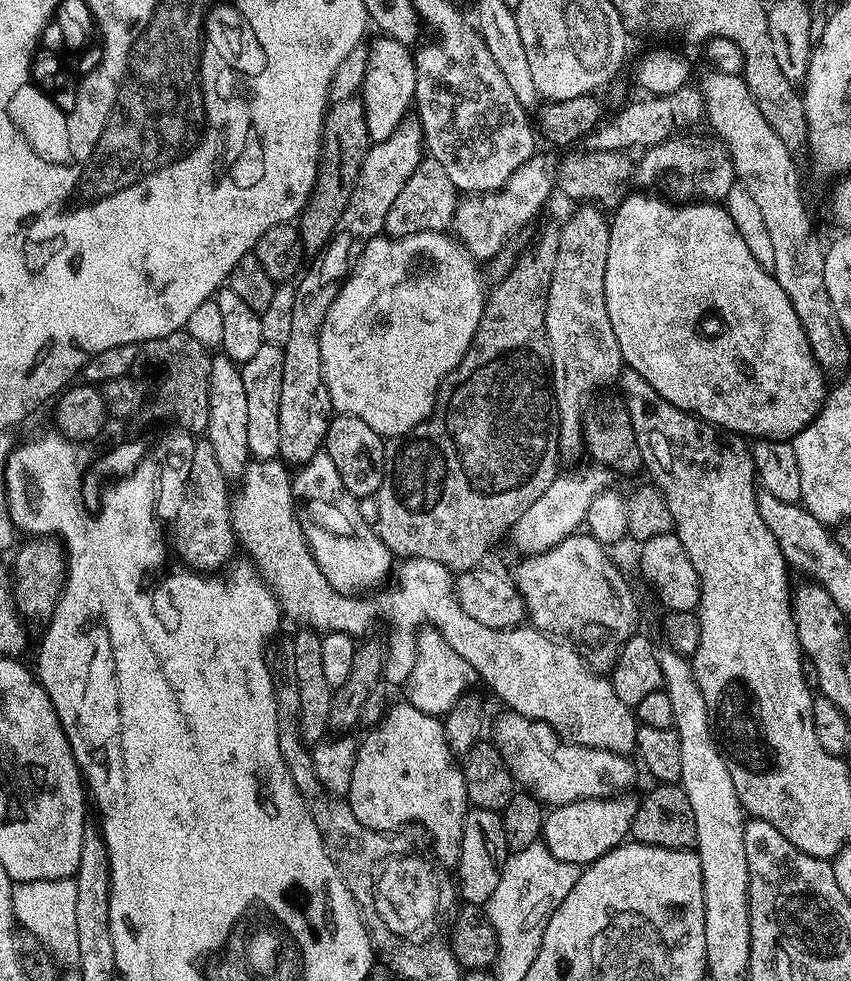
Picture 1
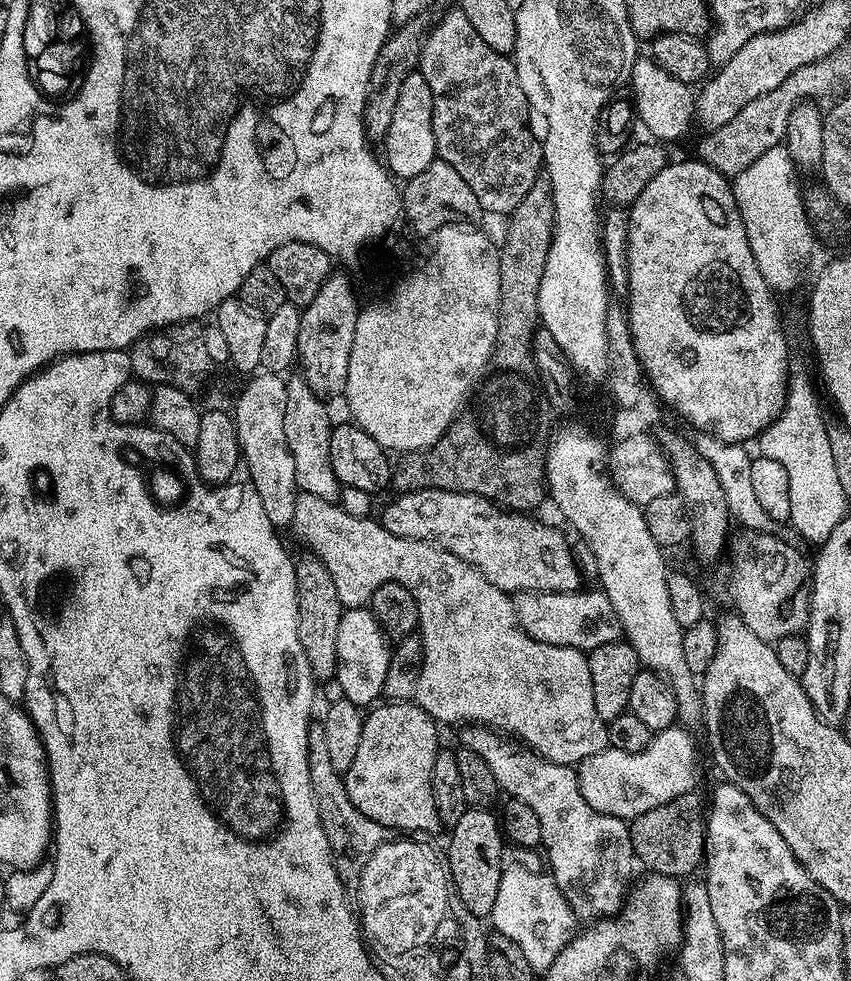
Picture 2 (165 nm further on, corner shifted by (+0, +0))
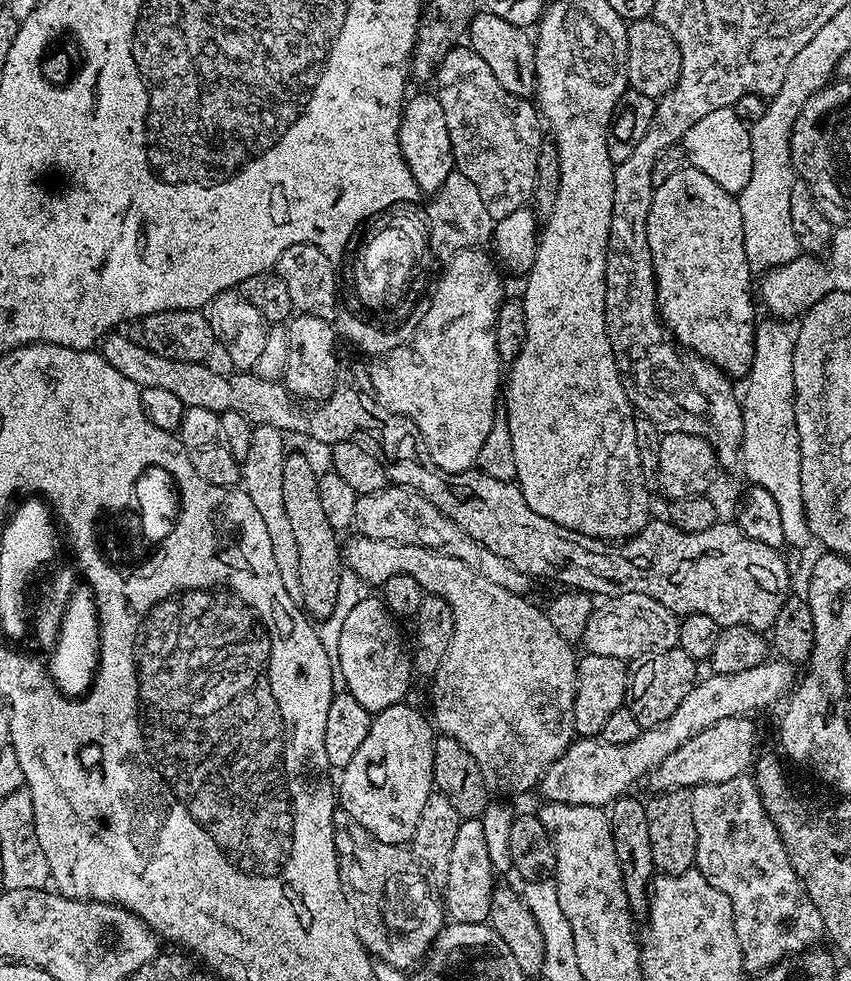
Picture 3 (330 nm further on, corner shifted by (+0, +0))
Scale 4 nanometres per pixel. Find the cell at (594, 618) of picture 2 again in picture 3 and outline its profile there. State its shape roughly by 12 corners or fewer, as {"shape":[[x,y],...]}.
{"shape":[[646,594],[610,596],[582,644],[636,662],[677,647],[681,617]]}

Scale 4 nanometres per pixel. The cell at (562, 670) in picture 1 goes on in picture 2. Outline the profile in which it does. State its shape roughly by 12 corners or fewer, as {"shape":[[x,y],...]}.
{"shape":[[309,492],[291,531],[345,608],[414,594],[414,703],[552,764],[608,747],[579,648],[453,552]]}

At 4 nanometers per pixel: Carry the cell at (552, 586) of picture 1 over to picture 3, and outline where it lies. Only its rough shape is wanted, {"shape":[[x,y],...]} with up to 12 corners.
{"shape":[[413,488],[358,496],[366,538],[433,548],[527,593],[529,577]]}

